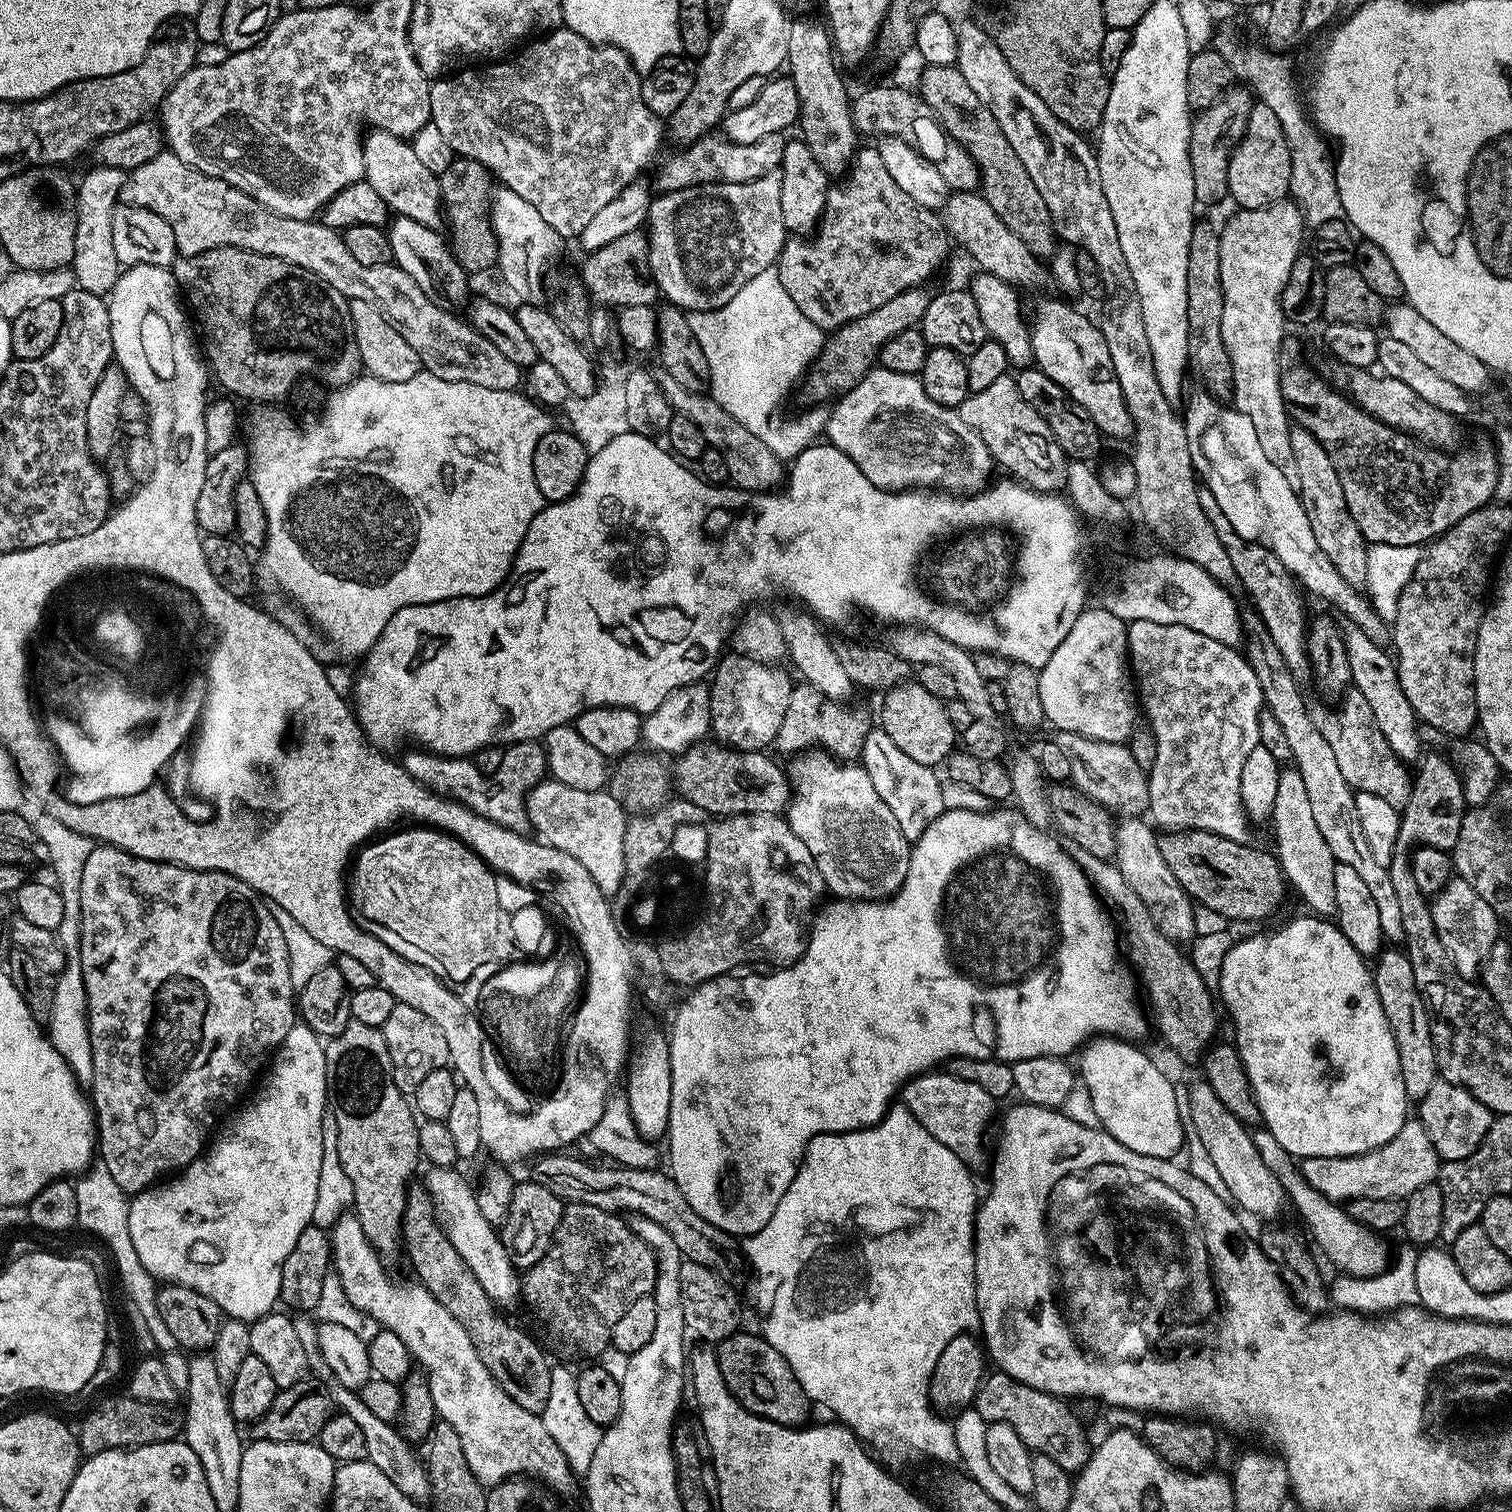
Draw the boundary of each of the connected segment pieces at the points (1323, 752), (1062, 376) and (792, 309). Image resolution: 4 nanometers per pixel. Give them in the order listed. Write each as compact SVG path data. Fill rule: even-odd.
M1268 654L1262 655L1260 660L1256 673L1264 691L1267 711L1272 713L1280 729L1285 731L1286 742L1290 742L1291 759L1300 771L1302 782L1306 782L1306 794L1310 798L1314 822L1322 833L1322 838L1326 838L1326 846L1330 846L1330 854L1334 854L1337 864L1350 866L1366 882L1366 887L1378 906L1378 919L1382 922L1385 937L1392 942L1403 941L1402 910L1398 907L1398 893L1394 891L1394 882L1390 882L1388 865L1374 858L1374 853L1370 850L1370 842L1366 842L1366 834L1362 834L1356 792L1346 782L1342 769L1338 767L1334 750L1330 750L1330 742L1326 742L1321 725L1319 723L1316 725L1312 721L1312 716L1304 705L1304 696L1300 693L1295 678L1292 677L1295 675L1287 667L1275 668Z
M1059 299L1040 300L1036 304L1036 321L1033 319L1030 324L1035 367L1054 378L1078 406L1086 409L1101 434L1127 441L1133 435L1132 419L1126 398L1122 398L1122 386L1118 386L1118 374L1114 374L1114 361L1110 358L1110 346L1106 346L1104 333L1095 319L1092 321L1078 309L1071 308L1067 299Z
M775 267L762 270L762 274L754 274L754 278L750 278L750 282L746 282L746 286L742 286L742 290L734 294L734 298L730 298L730 302L713 312L693 312L688 320L708 364L706 384L708 388L712 387L712 399L718 402L718 406L722 406L722 410L726 410L726 414L742 422L742 426L746 426L746 430L750 430L754 438L762 438L762 442L770 446L772 453L781 462L795 461L802 449L811 448L825 435L828 412L820 409L820 406L816 406L813 412L804 412L801 416L790 417L789 420L784 420L783 414L776 412L783 406L784 399L791 394L792 387L800 379L803 381L809 369L820 359L826 343L826 332L810 322L810 318L806 318L802 310L798 310L794 298L786 294L786 286L782 286Z

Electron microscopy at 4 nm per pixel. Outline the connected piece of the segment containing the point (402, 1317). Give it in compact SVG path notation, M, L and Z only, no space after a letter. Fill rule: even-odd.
M343 1214L337 1218L336 1224L330 1229L330 1239L332 1268L340 1279L349 1303L369 1321L377 1320L381 1329L398 1334L398 1338L402 1338L419 1367L421 1364L422 1367L428 1368L426 1383L436 1407L436 1415L450 1426L454 1426L454 1430L458 1430L466 1462L470 1462L470 1470L480 1479L481 1484L501 1484L517 1474L527 1474L532 1478L541 1476L549 1484L549 1489L557 1488L552 1489L557 1493L570 1491L574 1479L572 1467L566 1462L562 1450L558 1450L554 1438L546 1434L543 1419L535 1412L522 1410L522 1406L518 1406L518 1402L514 1402L514 1398L510 1398L510 1394L502 1390L502 1386L493 1378L490 1370L486 1370L482 1358L478 1358L478 1350L474 1342L470 1342L470 1334L466 1334L464 1323L454 1318L454 1314L450 1314L450 1310L446 1310L446 1306L442 1306L442 1302L438 1302L438 1298L434 1298L434 1294L430 1294L423 1284L411 1282L412 1284L406 1285L405 1288L395 1284L388 1277L388 1272L380 1261L383 1260L381 1253L372 1247L372 1241L366 1238L355 1214Z

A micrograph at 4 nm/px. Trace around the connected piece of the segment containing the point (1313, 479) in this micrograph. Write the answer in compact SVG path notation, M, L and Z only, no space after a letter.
M1296 426L1290 431L1290 446L1294 450L1295 461L1298 462L1299 478L1302 488L1298 493L1302 506L1306 510L1306 518L1310 518L1310 530L1314 530L1314 539L1326 553L1326 558L1334 562L1334 570L1350 582L1357 590L1363 589L1367 582L1367 550L1362 530L1358 530L1358 522L1354 522L1354 514L1350 514L1350 506L1346 506L1346 494L1342 494L1342 482L1338 482L1338 470L1334 470L1334 462L1330 462L1330 454L1310 434L1310 430Z

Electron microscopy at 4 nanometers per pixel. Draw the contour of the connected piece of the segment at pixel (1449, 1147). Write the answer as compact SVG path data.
M1439 1078L1434 1082L1434 1086L1430 1086L1430 1090L1426 1090L1424 1097L1418 1101L1418 1108L1420 1108L1418 1119L1427 1130L1430 1142L1440 1155L1441 1161L1466 1158L1471 1152L1475 1152L1483 1144L1484 1136L1491 1130L1494 1119L1493 1112L1486 1106L1482 1106L1482 1102L1478 1102L1462 1086L1454 1086Z

